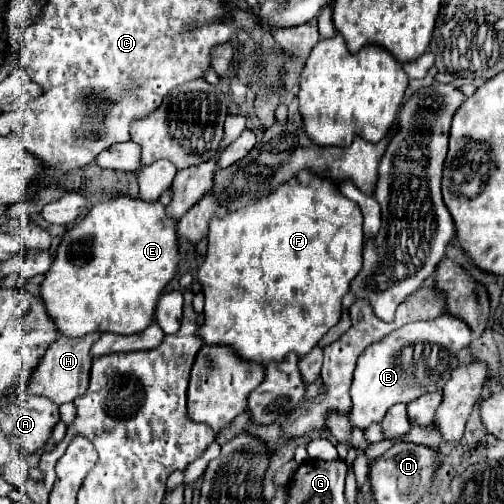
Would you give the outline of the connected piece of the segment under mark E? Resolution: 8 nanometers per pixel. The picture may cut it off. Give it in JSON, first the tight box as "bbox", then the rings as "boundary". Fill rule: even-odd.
{"bbox":[40,196,178,338],"boundary":[[[118,196],[96,204],[72,230],[62,236],[56,258],[40,284],[40,296],[50,320],[64,336],[78,338],[90,332],[138,334],[154,322],[154,306],[164,286],[174,278],[178,262],[176,222],[166,216],[164,206],[142,198]]]}

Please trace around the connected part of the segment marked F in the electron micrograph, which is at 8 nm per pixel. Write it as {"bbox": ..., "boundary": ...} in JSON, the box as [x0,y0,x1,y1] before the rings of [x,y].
{"bbox":[198,170,364,364],"boundary":[[[302,170],[298,172],[292,180],[284,182],[278,186],[272,194],[260,198],[258,202],[244,206],[232,214],[226,214],[224,218],[212,218],[208,226],[208,250],[206,258],[198,270],[198,282],[202,284],[202,292],[206,296],[206,308],[204,308],[204,324],[198,328],[198,336],[204,340],[204,344],[216,344],[216,346],[228,346],[236,352],[238,358],[246,362],[256,362],[256,364],[268,364],[268,362],[282,362],[282,358],[288,352],[296,352],[298,358],[306,356],[318,340],[340,320],[340,304],[342,296],[348,292],[352,278],[358,274],[362,268],[362,246],[364,246],[364,236],[362,236],[362,214],[358,206],[344,198],[336,184],[328,178],[318,178],[316,174]]]}

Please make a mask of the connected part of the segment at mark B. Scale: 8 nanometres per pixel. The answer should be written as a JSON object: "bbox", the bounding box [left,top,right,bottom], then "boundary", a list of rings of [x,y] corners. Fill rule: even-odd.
{"bbox":[348,314,472,430],"boundary":[[[440,314],[436,320],[406,324],[378,340],[378,344],[370,344],[358,358],[350,386],[352,408],[348,412],[348,420],[352,428],[366,430],[370,424],[380,422],[390,406],[398,402],[408,404],[422,394],[442,390],[450,372],[458,366],[456,352],[468,346],[470,340],[472,332],[462,320],[450,314]],[[406,354],[412,354],[412,360],[406,358]]]}

